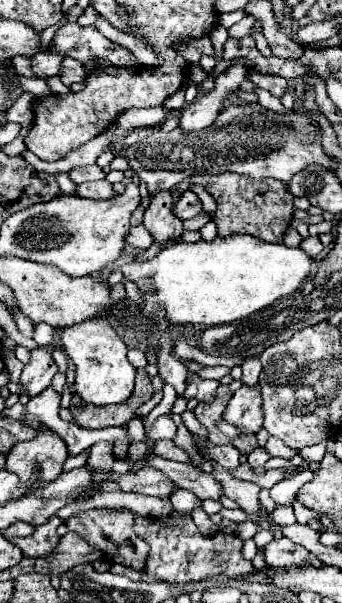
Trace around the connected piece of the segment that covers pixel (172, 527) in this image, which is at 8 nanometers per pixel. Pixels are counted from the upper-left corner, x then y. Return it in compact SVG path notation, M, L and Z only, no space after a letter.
M172 513L166 519L146 519L136 515L134 531L150 545L146 573L156 581L172 581L172 583L186 583L186 581L200 581L208 575L228 575L238 577L246 573L254 573L250 561L242 557L242 539L236 533L222 533L218 531L212 537L202 537L192 521L190 515Z

